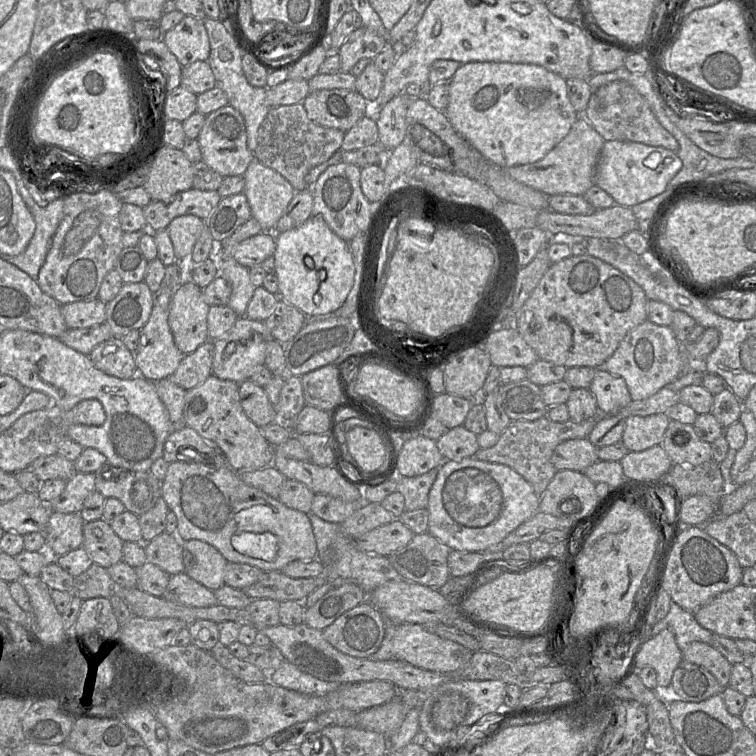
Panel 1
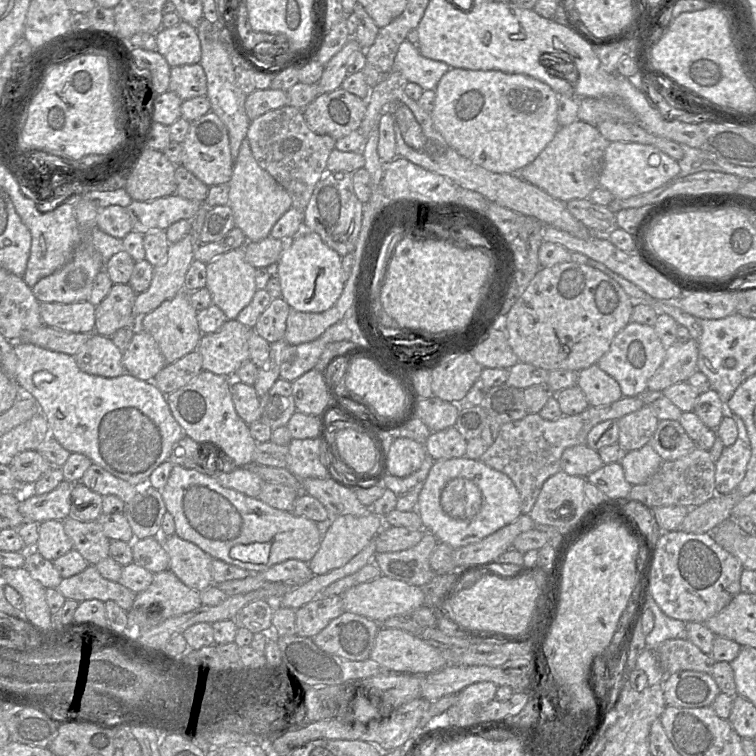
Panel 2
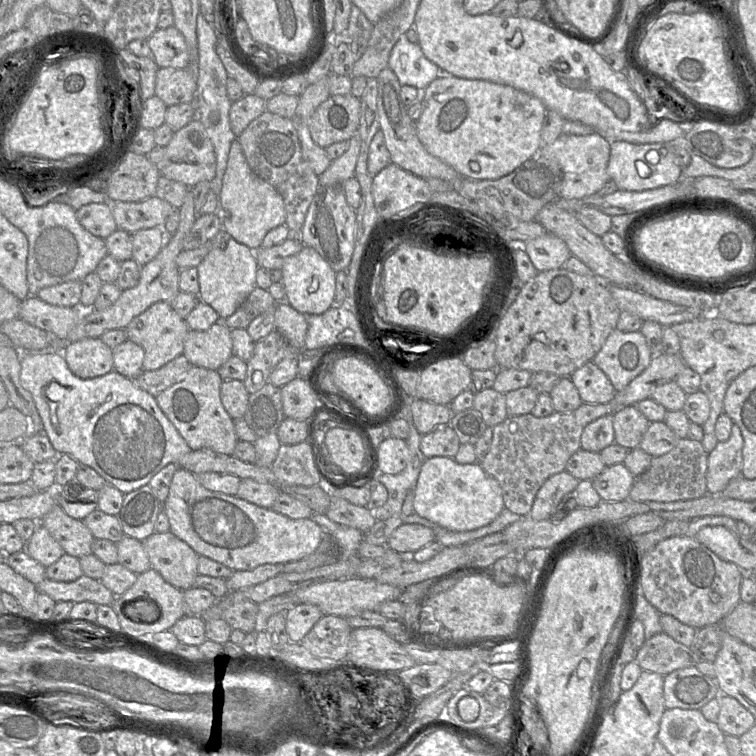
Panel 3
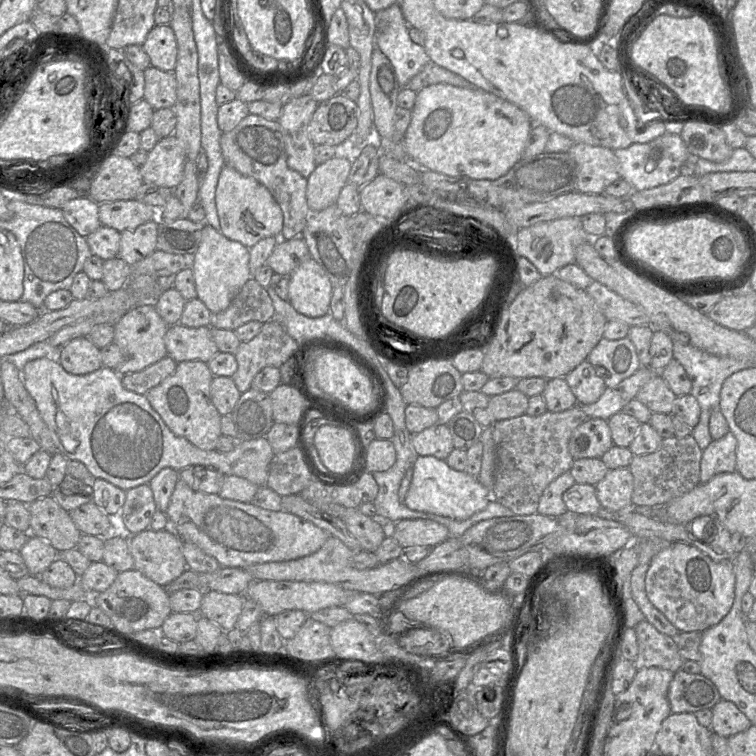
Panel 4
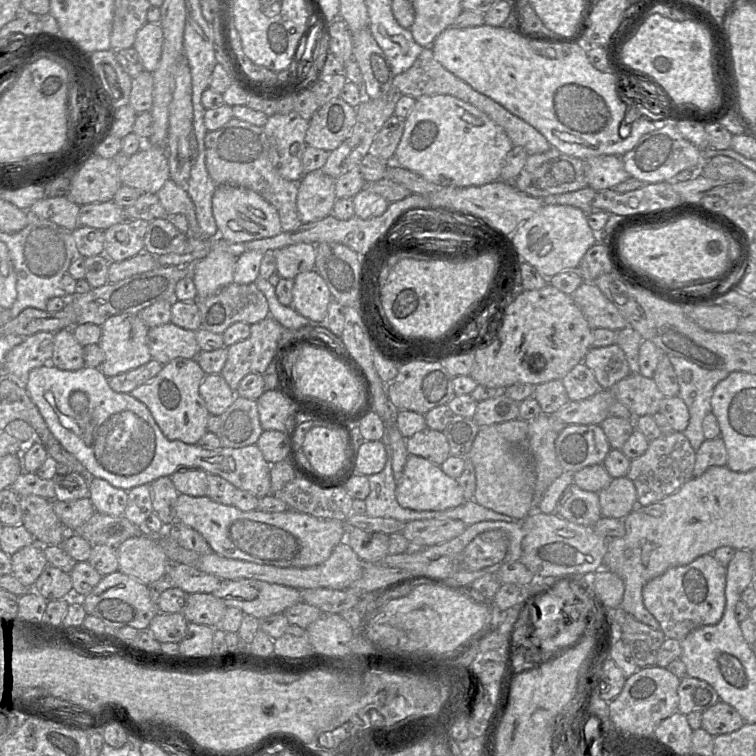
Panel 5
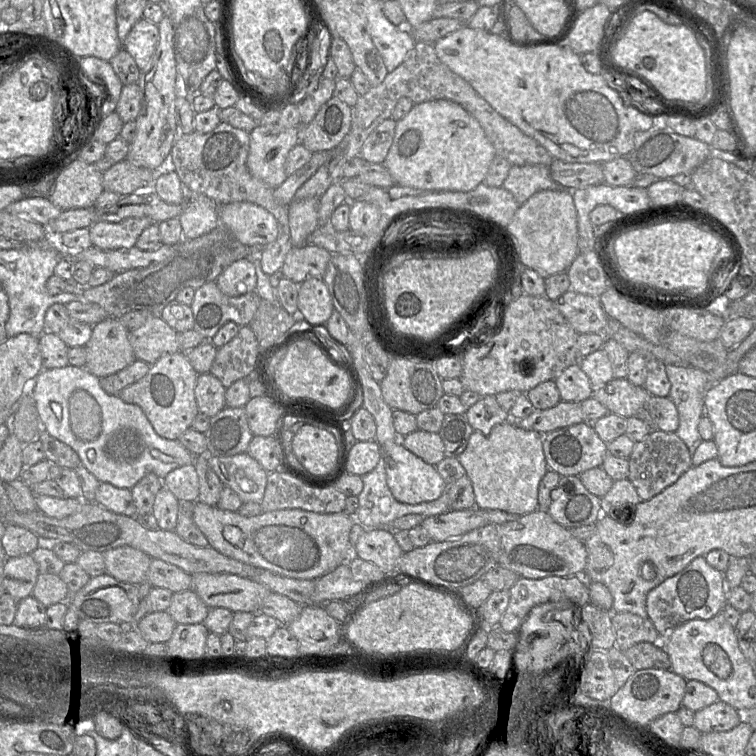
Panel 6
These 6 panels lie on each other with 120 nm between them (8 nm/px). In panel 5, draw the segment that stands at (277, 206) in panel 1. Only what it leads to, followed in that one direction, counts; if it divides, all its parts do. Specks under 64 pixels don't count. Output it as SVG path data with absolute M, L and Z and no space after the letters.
M230 185L217 186L212 197L212 213L218 228L218 237L230 242L242 243L270 238L282 231L277 209L250 189Z

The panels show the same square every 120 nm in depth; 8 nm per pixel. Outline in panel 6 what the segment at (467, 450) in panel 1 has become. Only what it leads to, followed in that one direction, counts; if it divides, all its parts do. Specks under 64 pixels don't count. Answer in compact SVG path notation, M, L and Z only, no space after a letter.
M418 429L400 440L406 449L433 466L445 457L443 441L436 432Z

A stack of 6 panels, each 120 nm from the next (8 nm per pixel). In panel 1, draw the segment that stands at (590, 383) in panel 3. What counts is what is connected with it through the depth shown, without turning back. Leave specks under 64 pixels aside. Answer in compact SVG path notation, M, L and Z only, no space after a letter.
M603 367L596 369L589 390L596 398L599 412L605 415L617 414L632 401L625 380Z

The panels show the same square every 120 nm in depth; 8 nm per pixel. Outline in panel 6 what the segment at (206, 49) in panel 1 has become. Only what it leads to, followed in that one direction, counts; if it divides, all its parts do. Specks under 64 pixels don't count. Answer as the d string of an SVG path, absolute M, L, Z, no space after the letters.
M142 17L133 25L123 41L123 48L134 58L141 72L150 70L158 39L158 24Z

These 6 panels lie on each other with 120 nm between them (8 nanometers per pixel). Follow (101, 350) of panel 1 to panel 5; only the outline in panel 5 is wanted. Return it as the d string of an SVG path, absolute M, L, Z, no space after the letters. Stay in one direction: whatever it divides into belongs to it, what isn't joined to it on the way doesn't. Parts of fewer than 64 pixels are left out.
M71 329L60 330L54 334L54 348L50 364L66 371L82 369L85 367L83 348Z

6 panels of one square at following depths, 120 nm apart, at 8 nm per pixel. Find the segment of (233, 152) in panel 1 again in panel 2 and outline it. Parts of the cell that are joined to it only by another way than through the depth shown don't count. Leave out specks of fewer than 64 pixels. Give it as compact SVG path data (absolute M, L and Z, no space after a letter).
M209 111L199 119L191 122L182 146L182 166L207 186L210 187L230 181L234 160L231 156L229 134L226 126L216 114Z

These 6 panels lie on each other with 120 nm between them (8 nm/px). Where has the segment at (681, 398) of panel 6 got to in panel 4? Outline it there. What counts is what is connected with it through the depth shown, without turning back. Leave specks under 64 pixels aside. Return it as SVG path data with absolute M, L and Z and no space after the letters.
M679 341L673 342L673 358L684 367L692 382L690 394L699 403L700 419L692 429L691 435L696 440L699 448L704 450L712 441L709 432L709 419L715 410L720 410L720 392L724 381L733 373L752 367L753 364L732 357L713 355L691 345L682 344Z

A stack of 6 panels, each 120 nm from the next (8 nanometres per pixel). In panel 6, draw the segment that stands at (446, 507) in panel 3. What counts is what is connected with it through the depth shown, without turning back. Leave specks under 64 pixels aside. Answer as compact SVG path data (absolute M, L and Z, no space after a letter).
M392 440L381 444L381 455L384 459L386 480L393 497L400 503L416 505L438 499L446 492L447 484L435 466L406 449L401 440Z

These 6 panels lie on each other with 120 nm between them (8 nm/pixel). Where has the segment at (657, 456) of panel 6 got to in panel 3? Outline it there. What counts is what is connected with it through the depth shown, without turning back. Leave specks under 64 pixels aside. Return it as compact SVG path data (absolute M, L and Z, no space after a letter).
M679 439L668 453L653 457L649 468L635 478L629 492L629 499L636 502L674 502L691 500L706 495L706 471L708 454L701 442Z

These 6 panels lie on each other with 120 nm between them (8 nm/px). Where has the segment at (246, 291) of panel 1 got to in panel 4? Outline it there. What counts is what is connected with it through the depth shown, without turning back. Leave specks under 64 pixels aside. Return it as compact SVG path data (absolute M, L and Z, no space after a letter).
M206 224L202 229L199 247L188 267L191 267L194 273L197 298L212 313L226 310L238 291L252 277L249 249L237 241L226 238L221 231L210 225Z

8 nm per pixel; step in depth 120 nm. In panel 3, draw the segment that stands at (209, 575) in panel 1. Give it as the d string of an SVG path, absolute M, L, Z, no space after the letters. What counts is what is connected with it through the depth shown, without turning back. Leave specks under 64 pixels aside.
M170 531L164 533L153 533L142 541L143 547L148 555L151 569L156 570L162 578L172 586L185 591L194 586L198 573L198 555L184 541L177 538Z

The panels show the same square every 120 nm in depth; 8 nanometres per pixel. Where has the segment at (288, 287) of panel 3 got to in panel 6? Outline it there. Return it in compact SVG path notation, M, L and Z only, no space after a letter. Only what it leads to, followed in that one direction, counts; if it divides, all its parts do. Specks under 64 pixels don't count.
M308 278L300 285L298 316L311 326L323 326L330 318L334 305L322 278Z

